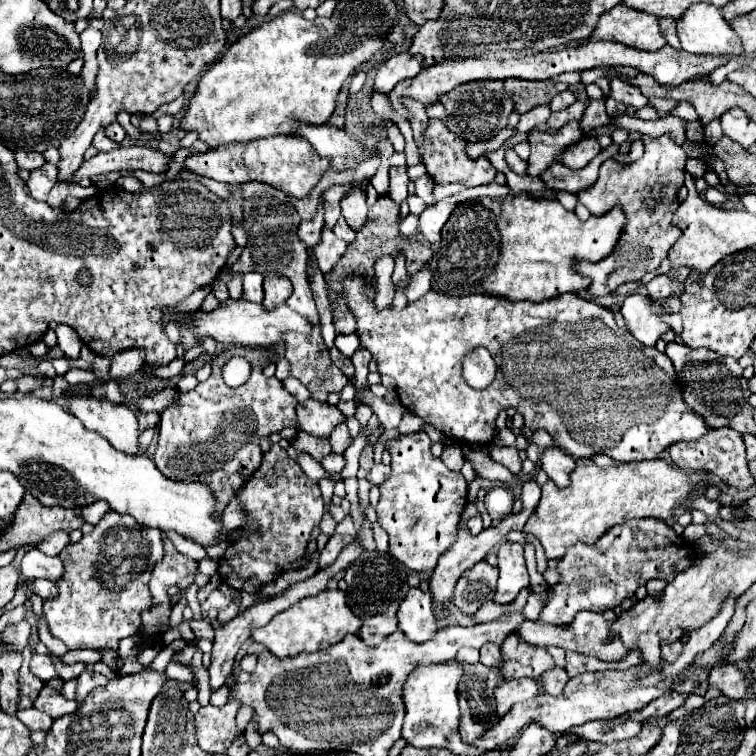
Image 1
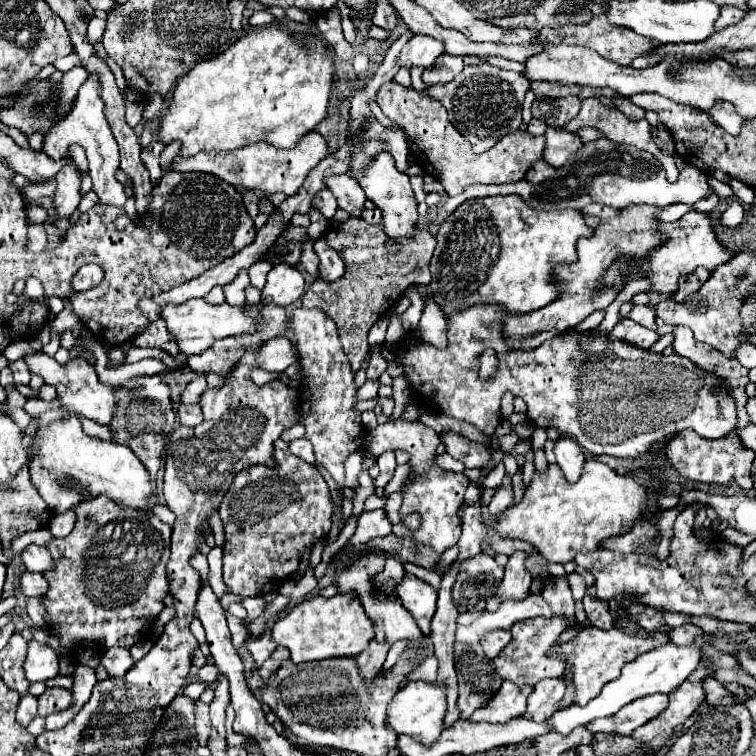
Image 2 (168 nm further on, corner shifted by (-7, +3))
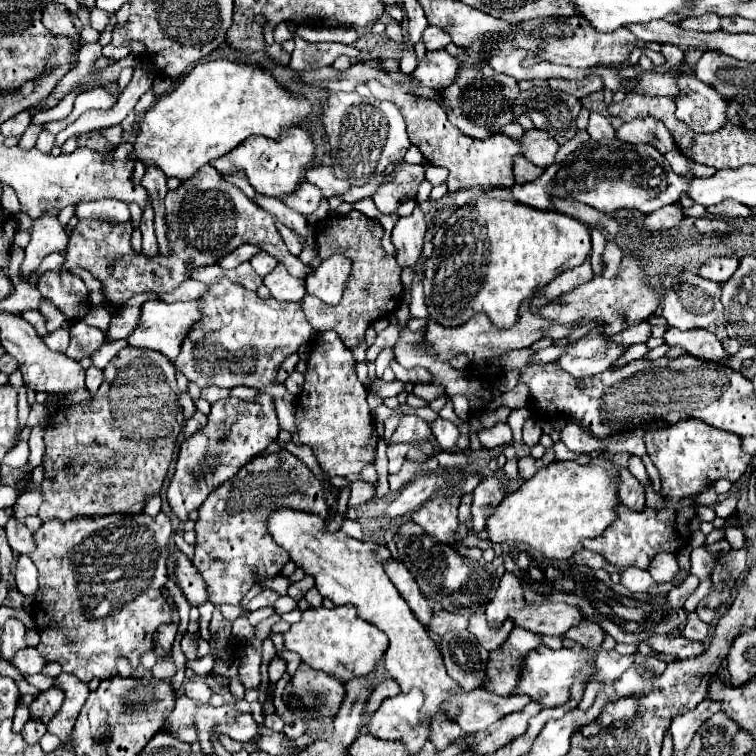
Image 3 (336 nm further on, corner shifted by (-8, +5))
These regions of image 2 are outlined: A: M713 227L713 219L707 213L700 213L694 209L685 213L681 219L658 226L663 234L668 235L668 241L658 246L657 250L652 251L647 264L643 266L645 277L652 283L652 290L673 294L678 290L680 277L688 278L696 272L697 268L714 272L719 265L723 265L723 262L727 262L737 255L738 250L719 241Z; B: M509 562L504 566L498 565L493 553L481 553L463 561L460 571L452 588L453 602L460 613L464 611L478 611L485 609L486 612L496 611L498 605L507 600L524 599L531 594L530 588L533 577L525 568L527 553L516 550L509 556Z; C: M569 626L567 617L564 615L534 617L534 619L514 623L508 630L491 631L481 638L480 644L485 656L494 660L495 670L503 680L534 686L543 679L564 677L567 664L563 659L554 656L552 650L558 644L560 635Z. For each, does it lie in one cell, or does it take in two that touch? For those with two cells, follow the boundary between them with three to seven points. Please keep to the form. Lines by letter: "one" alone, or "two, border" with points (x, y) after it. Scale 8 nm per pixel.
A: one
B: two, border (504, 568), (502, 579), (486, 601), (485, 608)
C: two, border (509, 629), (510, 640), (494, 660)

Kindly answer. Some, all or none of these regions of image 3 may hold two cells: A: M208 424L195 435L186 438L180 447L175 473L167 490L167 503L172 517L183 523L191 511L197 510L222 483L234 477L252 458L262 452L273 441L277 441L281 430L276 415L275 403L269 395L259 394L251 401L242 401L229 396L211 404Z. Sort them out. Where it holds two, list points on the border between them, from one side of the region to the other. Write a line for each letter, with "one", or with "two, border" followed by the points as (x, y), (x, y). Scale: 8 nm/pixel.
A: one

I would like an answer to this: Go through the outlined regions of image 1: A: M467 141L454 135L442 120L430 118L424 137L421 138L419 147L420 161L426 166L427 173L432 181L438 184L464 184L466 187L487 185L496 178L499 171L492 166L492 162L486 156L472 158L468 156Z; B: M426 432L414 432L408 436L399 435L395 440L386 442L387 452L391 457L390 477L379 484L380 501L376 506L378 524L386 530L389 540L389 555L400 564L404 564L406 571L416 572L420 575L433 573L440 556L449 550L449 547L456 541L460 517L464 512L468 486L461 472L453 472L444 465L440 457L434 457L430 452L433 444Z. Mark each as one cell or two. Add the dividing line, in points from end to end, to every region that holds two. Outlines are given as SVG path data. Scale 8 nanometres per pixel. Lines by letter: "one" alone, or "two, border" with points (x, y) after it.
A: one
B: one

